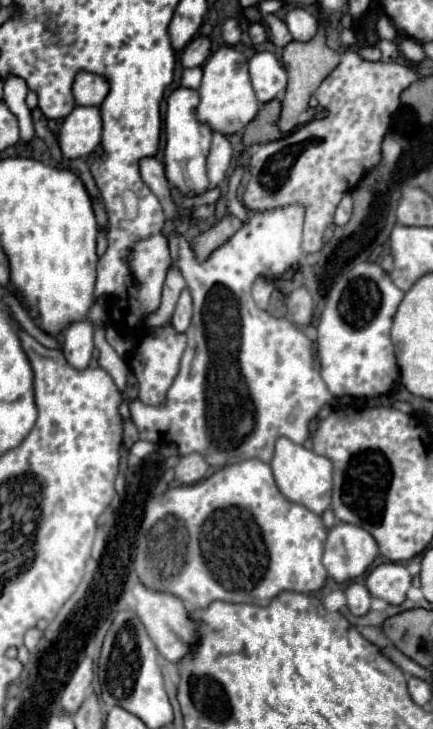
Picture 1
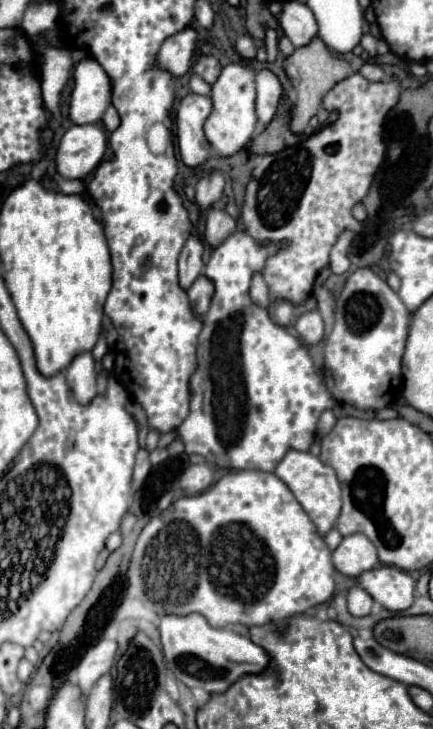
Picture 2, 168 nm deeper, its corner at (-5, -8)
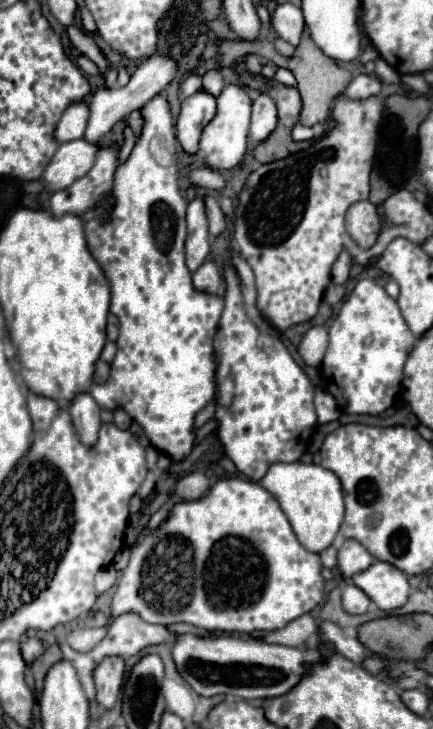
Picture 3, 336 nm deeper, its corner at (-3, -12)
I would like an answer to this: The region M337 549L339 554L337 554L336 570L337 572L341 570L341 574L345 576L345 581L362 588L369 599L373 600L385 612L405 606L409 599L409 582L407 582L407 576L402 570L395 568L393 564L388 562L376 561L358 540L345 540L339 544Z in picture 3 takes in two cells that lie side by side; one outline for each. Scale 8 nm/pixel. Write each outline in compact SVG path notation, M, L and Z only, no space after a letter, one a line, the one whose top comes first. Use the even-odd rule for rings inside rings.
M345 540L339 544L337 549L339 554L337 554L336 570L337 572L341 570L345 581L349 581L358 572L367 570L375 560L358 540Z
M374 560L371 567L353 575L349 582L362 588L385 612L402 608L409 599L407 576L388 562Z

